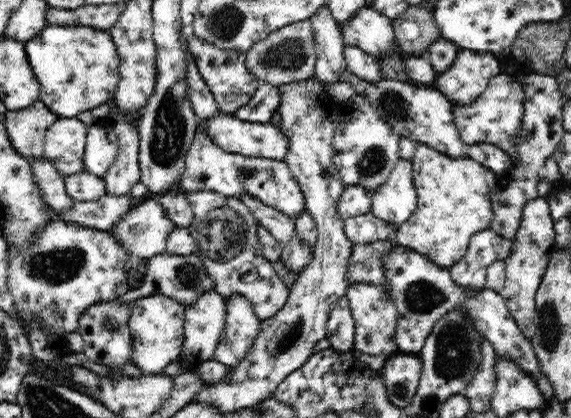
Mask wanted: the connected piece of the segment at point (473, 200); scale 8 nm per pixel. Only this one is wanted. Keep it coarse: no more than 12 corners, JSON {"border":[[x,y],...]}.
{"border":[[417,144],[393,241],[439,267],[491,228],[499,176]]}

